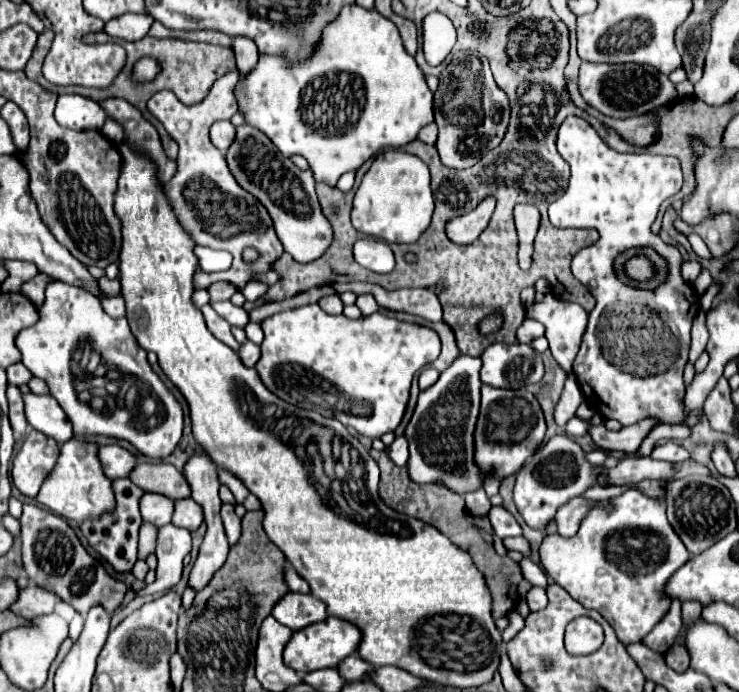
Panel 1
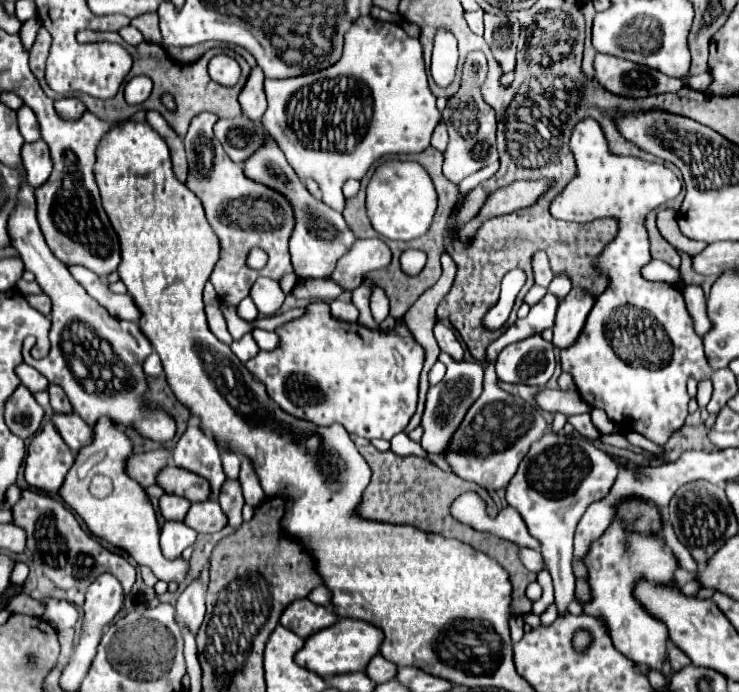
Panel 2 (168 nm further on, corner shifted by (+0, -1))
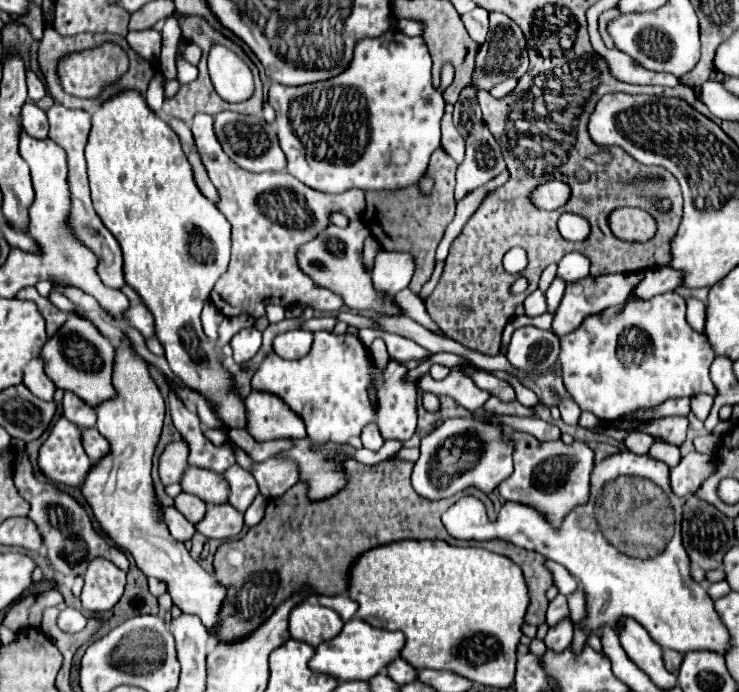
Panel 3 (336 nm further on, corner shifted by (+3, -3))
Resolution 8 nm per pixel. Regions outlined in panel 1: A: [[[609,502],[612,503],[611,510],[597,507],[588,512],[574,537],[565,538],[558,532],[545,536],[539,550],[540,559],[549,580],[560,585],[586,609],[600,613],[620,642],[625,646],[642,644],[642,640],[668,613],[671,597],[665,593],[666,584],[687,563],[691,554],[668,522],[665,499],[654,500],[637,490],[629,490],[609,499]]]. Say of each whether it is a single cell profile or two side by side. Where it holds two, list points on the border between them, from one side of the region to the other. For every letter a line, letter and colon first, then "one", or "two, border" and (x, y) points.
A: one

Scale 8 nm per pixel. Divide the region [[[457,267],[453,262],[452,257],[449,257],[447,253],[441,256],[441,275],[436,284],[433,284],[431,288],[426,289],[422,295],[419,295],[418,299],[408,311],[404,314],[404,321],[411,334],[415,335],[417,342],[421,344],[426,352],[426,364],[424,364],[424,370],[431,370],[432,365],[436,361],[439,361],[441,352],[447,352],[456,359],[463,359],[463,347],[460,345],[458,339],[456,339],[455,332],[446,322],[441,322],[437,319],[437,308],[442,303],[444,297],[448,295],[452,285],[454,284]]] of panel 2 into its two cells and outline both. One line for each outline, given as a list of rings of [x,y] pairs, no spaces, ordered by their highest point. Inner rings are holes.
[[[447,253],[441,256],[441,275],[436,284],[426,289],[408,311],[404,314],[404,321],[411,334],[426,352],[424,370],[431,370],[432,365],[439,361],[441,348],[434,337],[433,326],[437,319],[437,308],[444,297],[448,295],[454,284],[457,267],[452,257]]]
[[[437,320],[433,326],[433,333],[441,348],[441,352],[447,352],[456,359],[463,359],[463,347],[460,345],[459,340],[456,339],[452,327],[446,322]]]

